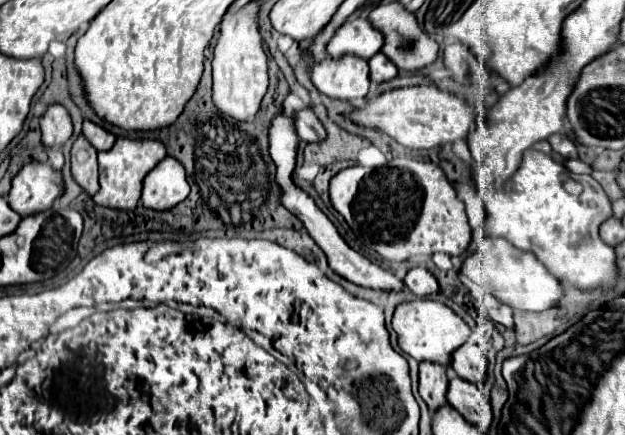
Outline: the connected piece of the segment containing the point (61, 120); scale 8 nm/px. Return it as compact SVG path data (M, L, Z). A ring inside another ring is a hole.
M51 105L41 117L41 133L43 133L43 143L47 147L63 145L73 133L73 123L67 107Z

